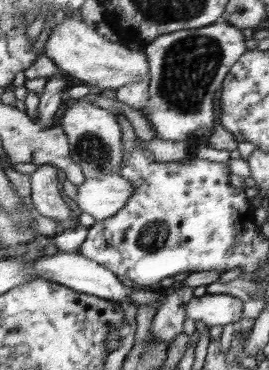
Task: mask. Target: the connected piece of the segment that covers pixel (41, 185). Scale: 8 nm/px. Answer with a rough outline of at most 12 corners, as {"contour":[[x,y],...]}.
{"contour":[[39,164],[30,174],[31,201],[53,221],[71,219],[61,197],[54,165]]}

